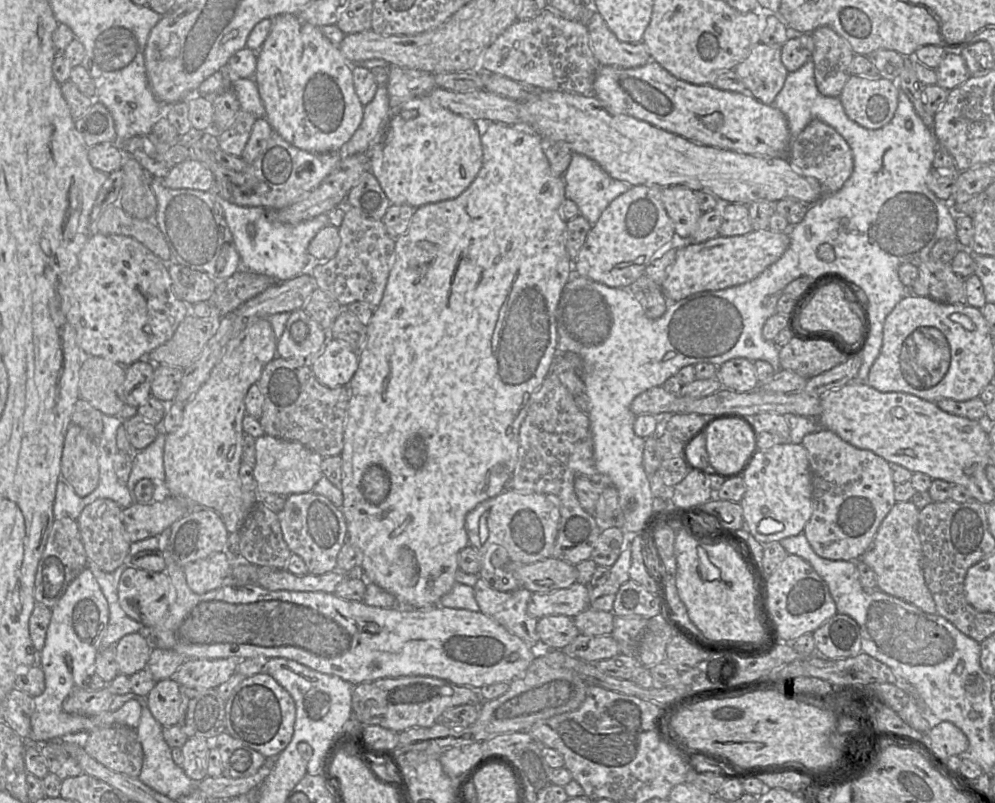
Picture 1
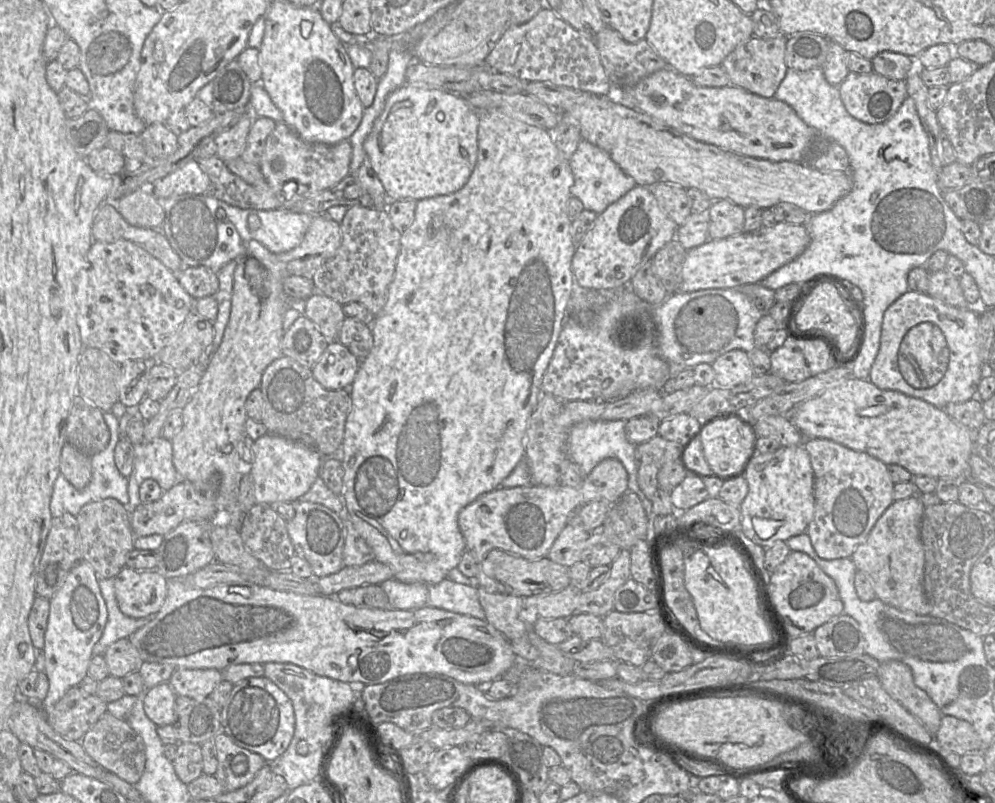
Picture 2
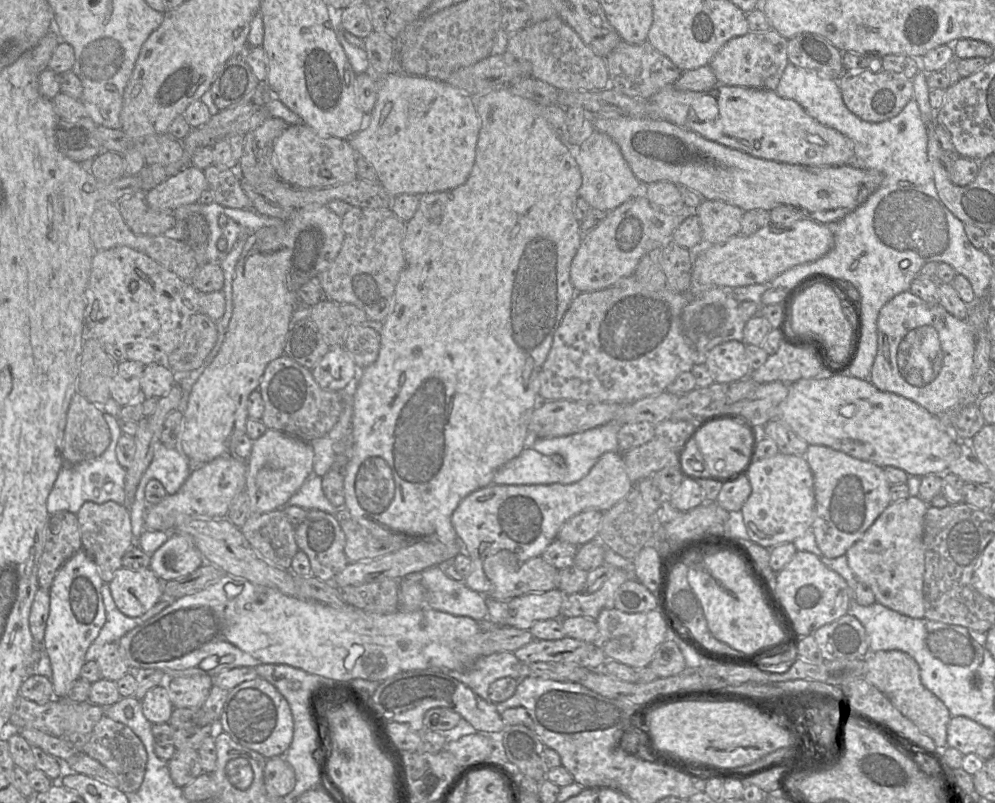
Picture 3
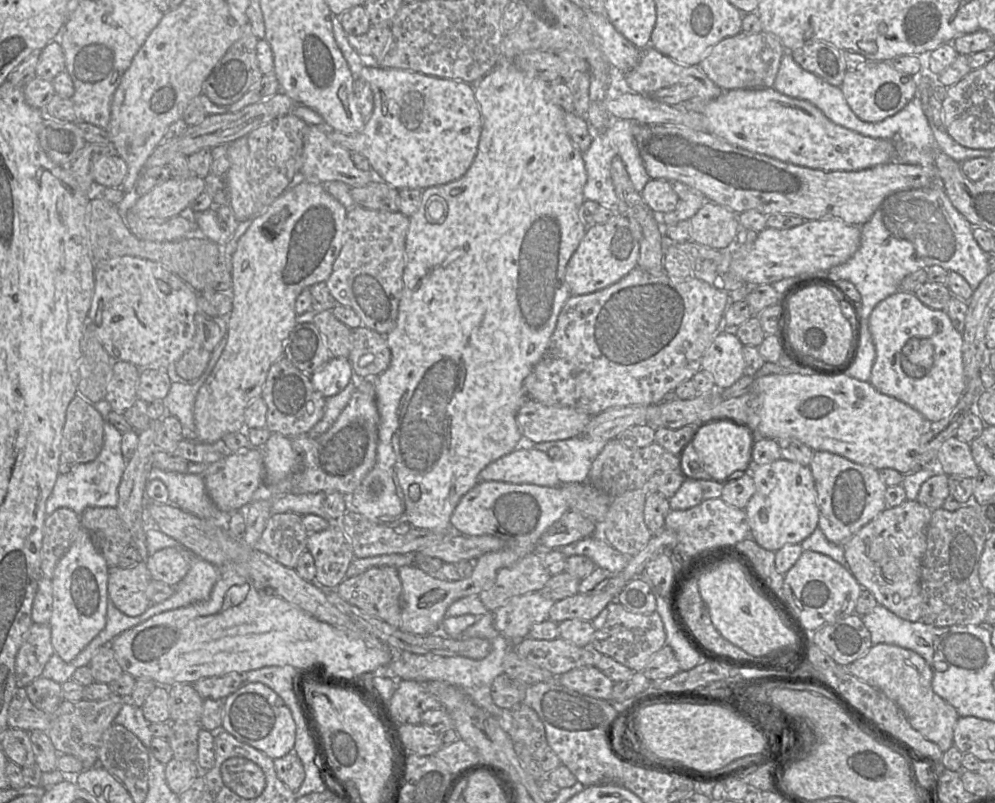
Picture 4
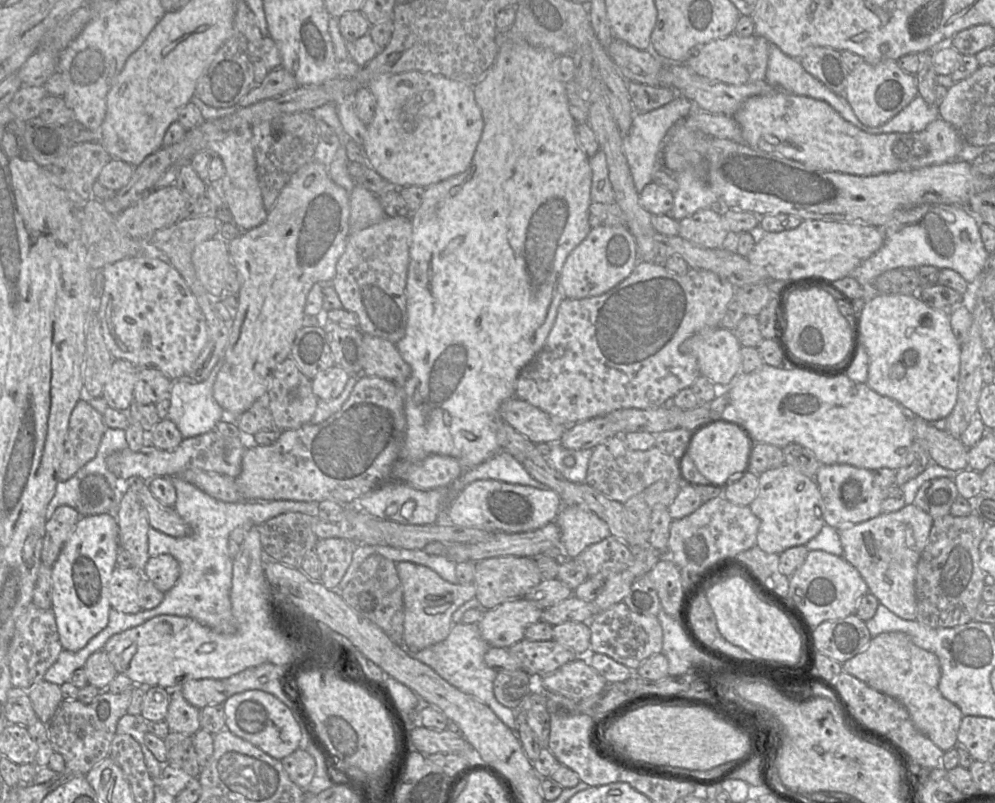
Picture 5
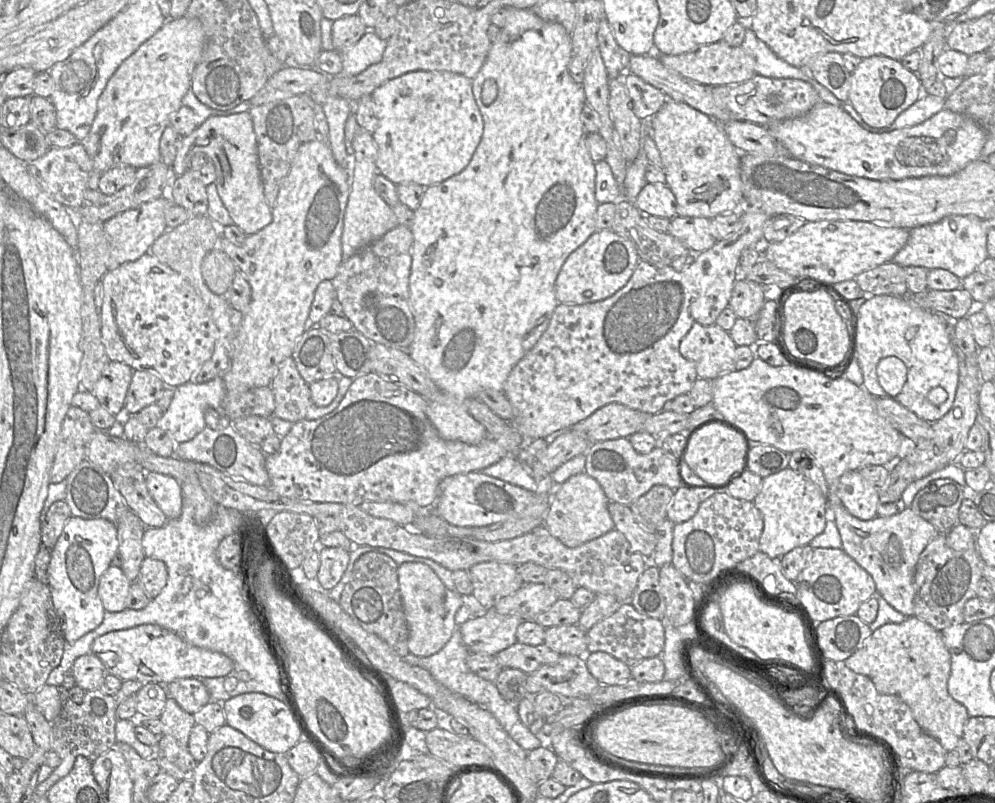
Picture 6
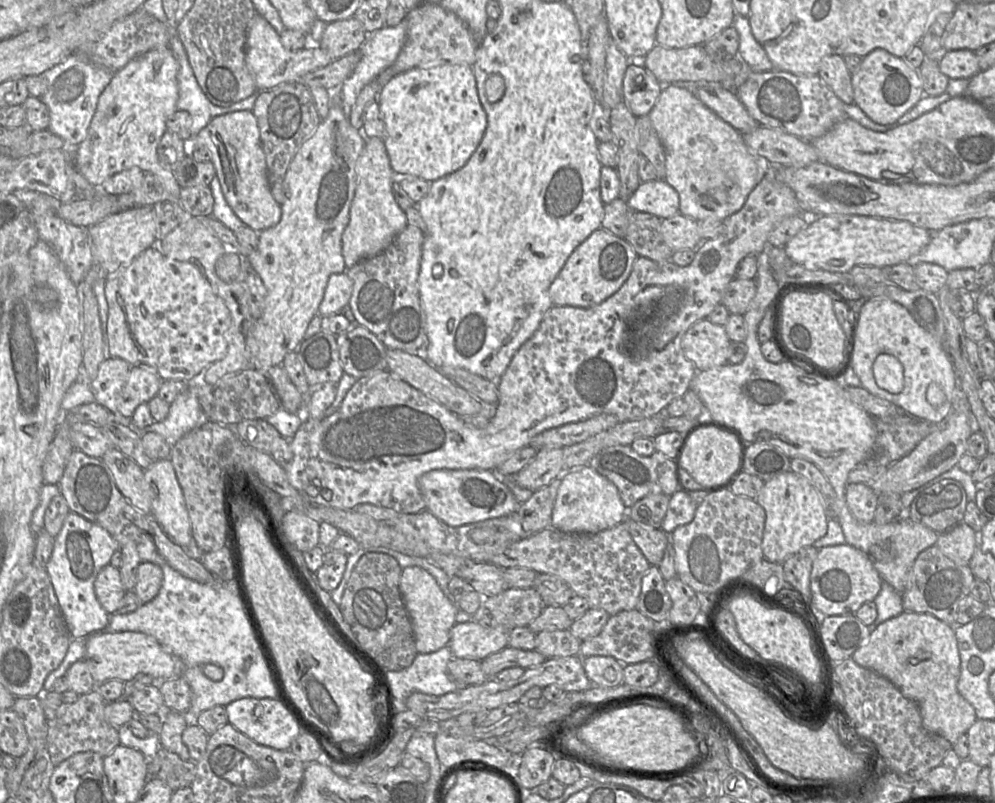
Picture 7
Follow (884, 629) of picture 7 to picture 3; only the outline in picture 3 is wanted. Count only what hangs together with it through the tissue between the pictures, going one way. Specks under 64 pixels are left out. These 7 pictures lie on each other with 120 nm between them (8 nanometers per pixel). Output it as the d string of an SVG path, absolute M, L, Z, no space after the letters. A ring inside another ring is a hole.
M898 650L870 652L865 659L867 672L864 679L883 693L922 733L929 736L937 751L947 747L947 727L951 714L944 703L923 686L917 662L907 653Z

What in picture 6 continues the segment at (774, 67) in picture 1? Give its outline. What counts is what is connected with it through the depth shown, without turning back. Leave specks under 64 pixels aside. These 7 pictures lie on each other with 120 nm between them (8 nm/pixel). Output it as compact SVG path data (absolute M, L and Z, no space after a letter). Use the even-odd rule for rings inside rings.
M724 41L700 46L680 55L658 54L658 58L663 65L684 78L707 86L740 84L756 75L755 59L742 46L732 47Z

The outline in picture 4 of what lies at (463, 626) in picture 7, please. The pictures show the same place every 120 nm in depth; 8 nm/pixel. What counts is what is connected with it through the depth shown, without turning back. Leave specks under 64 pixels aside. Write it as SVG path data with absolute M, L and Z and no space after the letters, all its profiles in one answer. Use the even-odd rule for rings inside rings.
M540 593L513 597L492 612L496 630L509 642L528 637L533 624L549 620L554 601Z

